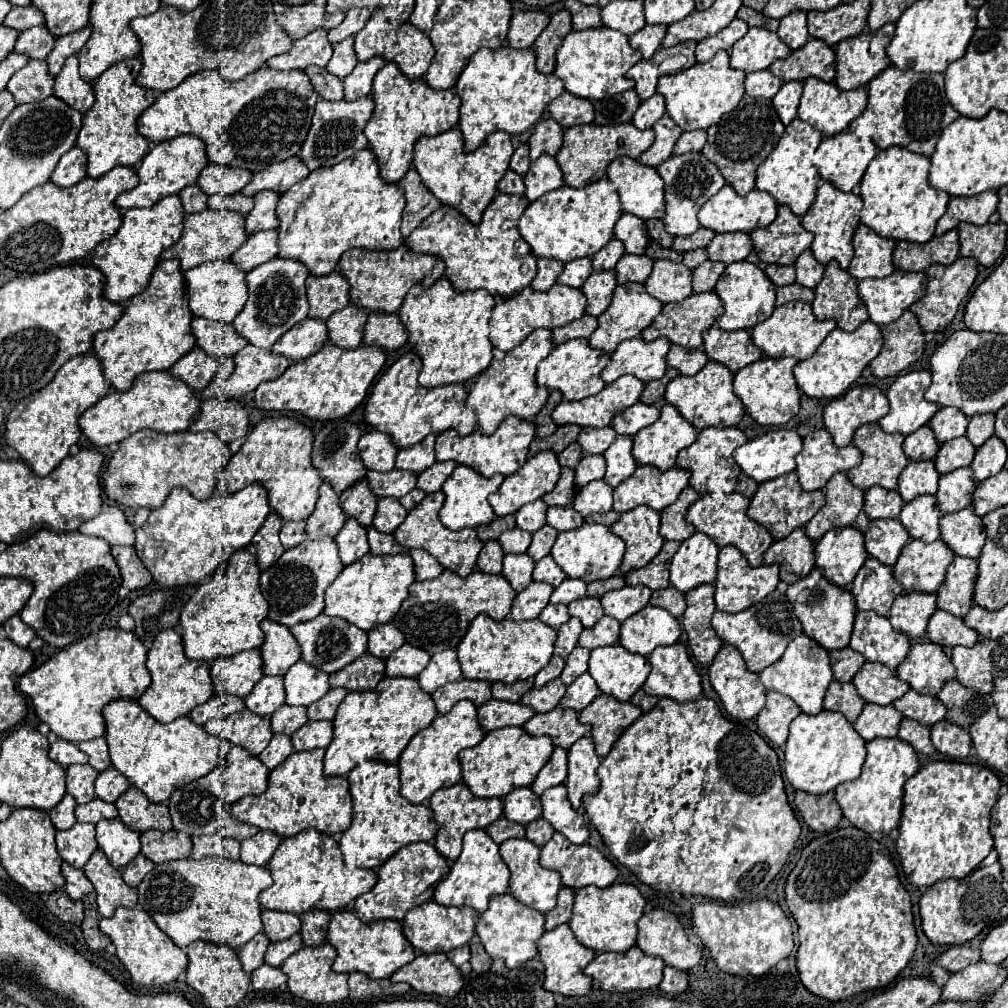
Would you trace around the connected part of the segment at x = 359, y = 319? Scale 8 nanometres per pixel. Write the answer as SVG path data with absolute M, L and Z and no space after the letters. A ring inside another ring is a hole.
M351 305L343 307L341 311L335 311L327 319L329 341L347 349L359 347L363 343L363 327L367 323L367 317L367 311L359 311L359 307Z

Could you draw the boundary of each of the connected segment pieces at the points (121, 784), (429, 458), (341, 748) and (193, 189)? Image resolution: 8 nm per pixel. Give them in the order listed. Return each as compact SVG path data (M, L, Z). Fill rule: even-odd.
M109 767L103 773L99 773L99 777L95 781L95 793L99 799L103 799L107 803L115 803L119 799L119 795L123 791L127 791L129 785L131 785L129 779L125 779L125 775L121 771L115 771L113 767Z
M427 435L427 439L423 439L415 447L399 449L395 467L407 469L407 471L413 471L413 473L425 471L427 467L431 467L437 461L433 447L435 447L435 435Z
M385 677L377 685L377 689L373 689L373 691L347 693L347 697L339 705L337 715L333 719L335 731L333 731L333 741L331 741L331 745L327 747L327 753L325 753L325 769L323 769L323 773L325 775L347 775L363 759L379 759L379 761L395 763L399 759L401 751L411 741L411 737L417 731L421 731L423 727L427 727L435 717L437 717L435 703L433 703L429 693L423 693L423 689L421 689L417 679Z
M197 183L185 187L185 189L179 193L179 197L183 199L183 207L185 207L187 213L195 213L195 211L201 211L201 209L207 209L207 199L209 199L209 195L203 193Z

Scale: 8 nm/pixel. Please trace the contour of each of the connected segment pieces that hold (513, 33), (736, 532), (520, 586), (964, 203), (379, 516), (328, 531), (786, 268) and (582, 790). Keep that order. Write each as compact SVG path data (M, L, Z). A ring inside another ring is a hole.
M521 9L513 13L511 19L511 29L509 29L509 47L515 49L525 49L531 47L535 43L535 39L539 37L539 33L547 27L551 15L545 11L537 11L537 9Z
M713 491L713 493L700 495L699 499L689 507L685 519L689 523L693 523L697 527L697 531L709 535L719 547L733 545L747 557L751 567L759 567L763 563L763 553L773 543L773 537L769 535L769 531L763 525L759 525L757 521L747 517L747 507L749 507L749 499L741 493L727 495L723 491Z
M511 553L511 555L505 555L505 559L503 559L501 575L519 593L533 581L531 579L533 567L535 567L535 561L527 553Z
M985 191L983 195L975 195L971 199L959 199L951 197L947 213L939 219L935 235L943 235L949 229L955 229L961 221L983 225L989 221L989 217L995 213L999 203L999 197L995 191Z
M379 499L373 527L383 533L393 533L405 521L405 517L407 509L399 503L399 499Z
M323 481L319 487L319 501L315 511L307 517L307 535L309 539L317 539L321 535L331 535L335 537L339 529L345 523L343 509L339 507L339 495L333 491L333 487Z
M771 263L771 265L767 265L765 273L767 273L767 277L769 277L777 287L795 283L795 267L793 267L793 265L777 265L777 263Z
M591 737L579 739L569 749L569 775L565 779L565 787L569 791L569 801L573 809L581 807L581 799L587 793L595 793L599 787L597 767L601 759L595 753L595 743Z

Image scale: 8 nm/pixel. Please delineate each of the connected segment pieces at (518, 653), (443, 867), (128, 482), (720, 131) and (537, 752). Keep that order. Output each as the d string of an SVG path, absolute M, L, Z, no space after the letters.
M485 613L477 615L463 641L457 647L461 671L465 679L485 679L485 681L503 681L503 683L517 683L521 679L535 677L551 659L553 643L557 639L557 631L535 621L493 621Z
M411 843L403 849L399 849L395 855L391 855L379 869L377 885L359 895L355 899L355 915L363 923L373 923L379 919L397 919L401 921L405 913L429 899L433 899L433 889L437 881L447 877L449 863L443 855L437 853L437 849L431 843Z
M141 429L127 441L119 443L119 449L103 471L105 493L121 507L129 509L157 509L163 505L173 487L189 489L197 499L211 497L221 467L231 459L228 444L213 431L193 433L157 433L153 429Z
M745 95L737 109L727 113L717 125L707 129L707 145L703 147L703 155L715 163L725 181L739 193L747 195L755 187L755 171L757 167L767 159L767 155L775 149L781 135L785 131L785 125L781 123L777 111L773 109L771 99L755 99Z
M503 727L489 731L485 739L459 753L459 763L463 771L463 783L477 797L505 797L517 787L531 787L537 771L545 767L553 753L551 737L547 735L527 735L523 727Z

